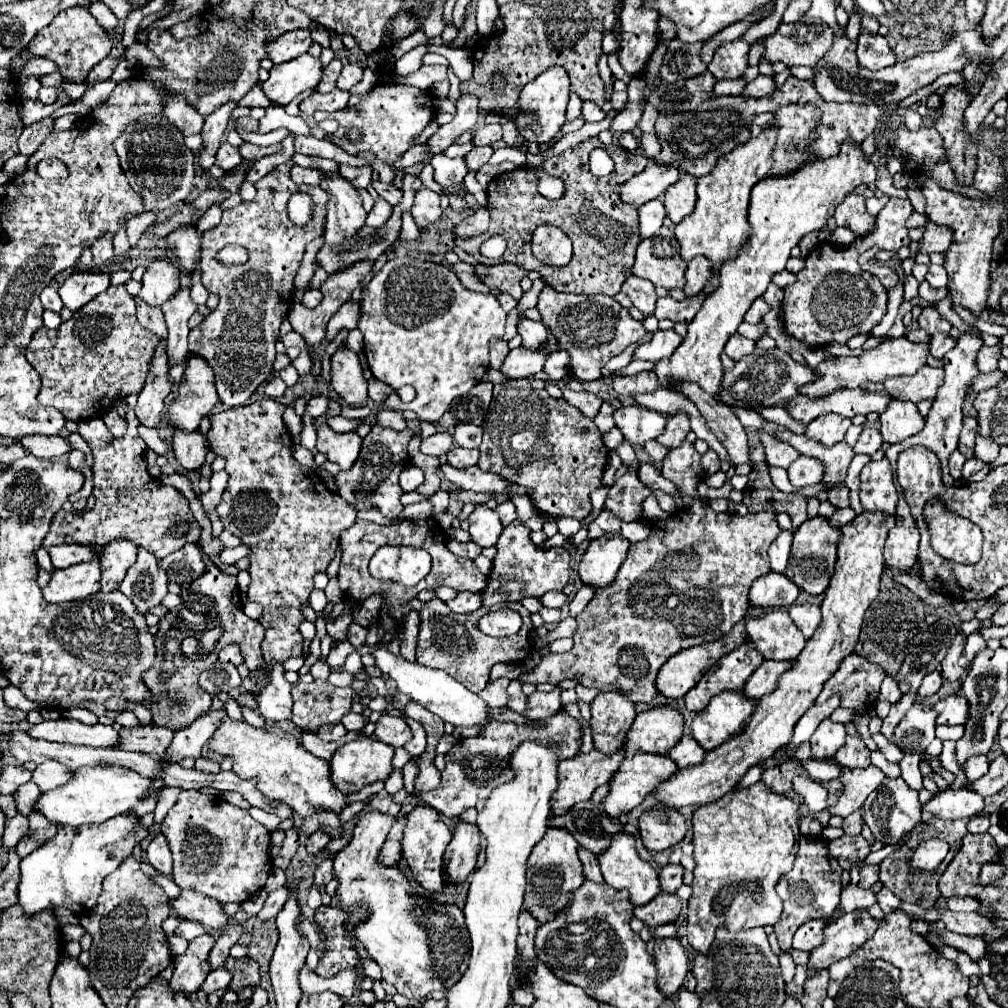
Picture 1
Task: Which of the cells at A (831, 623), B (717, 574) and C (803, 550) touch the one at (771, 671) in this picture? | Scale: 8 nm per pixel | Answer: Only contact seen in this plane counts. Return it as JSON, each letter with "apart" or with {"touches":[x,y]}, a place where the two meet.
{"A":{"touches":[776,683]},"B":"apart","C":"apart"}

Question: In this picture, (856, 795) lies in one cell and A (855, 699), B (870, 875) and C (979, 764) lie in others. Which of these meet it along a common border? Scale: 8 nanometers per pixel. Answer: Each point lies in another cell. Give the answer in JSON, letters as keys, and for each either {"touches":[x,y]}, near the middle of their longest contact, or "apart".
{"A":"apart","B":"apart","C":"apart"}

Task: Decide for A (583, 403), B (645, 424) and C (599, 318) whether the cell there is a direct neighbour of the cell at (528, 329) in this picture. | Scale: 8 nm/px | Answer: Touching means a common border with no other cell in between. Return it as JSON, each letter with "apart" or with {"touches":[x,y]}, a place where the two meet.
{"A":"apart","B":"apart","C":{"touches":[546,327]}}

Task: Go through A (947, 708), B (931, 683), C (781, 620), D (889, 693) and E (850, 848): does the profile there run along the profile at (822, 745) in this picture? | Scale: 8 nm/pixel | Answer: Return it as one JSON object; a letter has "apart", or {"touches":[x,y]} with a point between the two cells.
{"A":"apart","B":"apart","C":"apart","D":"apart","E":"apart"}

